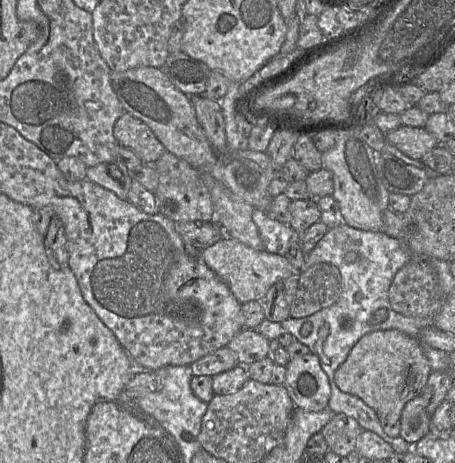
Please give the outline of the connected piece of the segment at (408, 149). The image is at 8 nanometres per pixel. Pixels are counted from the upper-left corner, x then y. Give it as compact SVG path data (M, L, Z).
M401 125L385 135L388 143L415 160L421 160L439 143L425 127L410 127Z

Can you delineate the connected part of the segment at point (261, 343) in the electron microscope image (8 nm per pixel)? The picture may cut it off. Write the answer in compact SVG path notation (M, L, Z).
M243 329L227 344L227 347L236 355L239 365L247 368L267 356L272 357L273 351L281 346L278 339L270 342L256 329Z

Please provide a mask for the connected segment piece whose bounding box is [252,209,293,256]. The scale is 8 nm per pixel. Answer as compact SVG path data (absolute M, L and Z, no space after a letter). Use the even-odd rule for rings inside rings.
M254 209L252 219L258 228L264 250L272 254L285 256L293 235L293 229L259 209Z

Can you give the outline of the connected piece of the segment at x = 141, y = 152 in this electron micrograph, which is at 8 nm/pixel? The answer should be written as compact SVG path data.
M128 112L118 118L113 134L120 146L131 149L145 164L155 164L167 151L152 130Z

